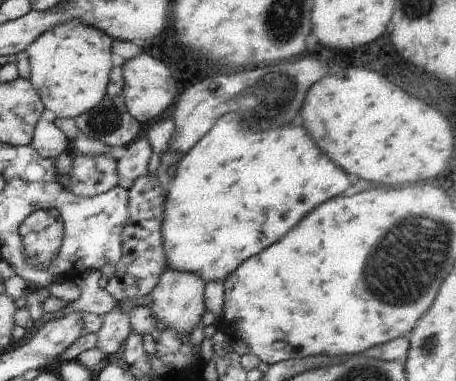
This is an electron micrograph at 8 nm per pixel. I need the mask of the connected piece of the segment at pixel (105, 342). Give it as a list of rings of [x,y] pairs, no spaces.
[[[121,308],[114,309],[105,315],[102,330],[97,333],[97,348],[104,354],[115,354],[121,351],[121,346],[134,332],[130,320],[131,312],[123,312]]]

